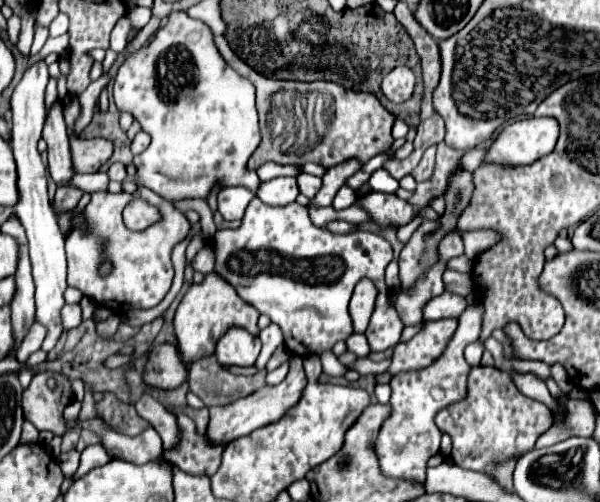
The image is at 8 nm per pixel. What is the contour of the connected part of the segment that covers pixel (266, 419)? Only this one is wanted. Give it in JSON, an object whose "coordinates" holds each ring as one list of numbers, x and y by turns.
{"coordinates":[[292,357,290,359,290,373,286,375,286,379,280,385,266,385,258,391,254,391,248,397,242,397,226,407,210,407,210,425,208,425,208,437,212,439,212,443,230,443,238,437,250,435,254,429,276,423,290,407,294,407,294,403,298,403,298,399,302,397,302,391,306,387,306,375,302,369,302,359,300,357]]}

